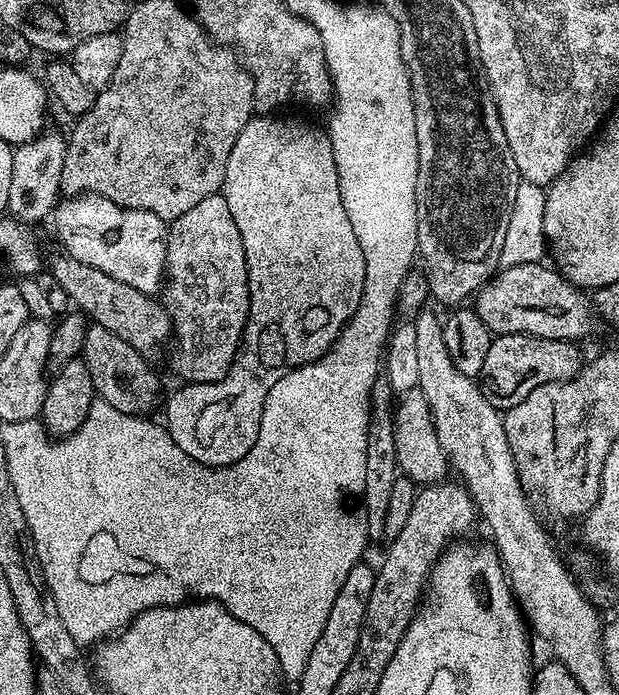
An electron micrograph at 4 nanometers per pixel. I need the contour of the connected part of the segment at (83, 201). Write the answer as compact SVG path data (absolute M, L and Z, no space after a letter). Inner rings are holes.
M85 194L82 196L73 196L71 198L64 198L57 203L56 207L52 209L51 219L56 220L56 224L60 227L60 232L64 235L63 251L69 256L78 258L78 262L82 262L85 266L94 266L94 270L102 270L102 274L110 274L110 278L118 278L118 282L126 282L126 286L134 286L134 290L139 292L146 292L149 294L156 294L161 291L164 283L166 266L166 246L168 245L168 230L165 221L158 218L158 214L150 214L146 210L134 210L133 208L123 208L114 202L110 202L110 198L102 198L95 194Z

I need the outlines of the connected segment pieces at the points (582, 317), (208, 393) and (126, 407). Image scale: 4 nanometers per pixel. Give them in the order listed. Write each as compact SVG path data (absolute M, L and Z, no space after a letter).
M529 262L522 266L514 266L513 268L501 267L497 271L496 275L476 293L474 297L474 310L478 314L478 318L482 318L482 322L485 326L493 332L496 336L505 336L506 334L522 334L523 336L537 336L538 338L554 338L555 340L571 340L573 342L583 341L583 336L588 336L592 331L595 330L596 324L598 325L598 317L594 311L594 304L591 299L588 300L583 291L577 288L576 285L569 283L568 280L564 279L559 272L556 271L555 267L549 266L544 262Z
M256 114L242 126L242 134L238 134L238 142L234 142L234 150L230 150L230 158L226 161L226 174L222 195L226 198L226 206L230 206L230 218L234 218L234 226L238 226L238 234L242 234L242 250L246 250L246 270L248 271L248 289L250 290L250 306L248 321L240 339L240 349L236 351L234 362L228 374L221 380L205 384L181 383L180 389L163 405L168 435L174 438L178 446L192 460L196 460L205 468L231 468L234 462L246 458L258 438L258 426L264 414L264 403L274 382L278 382L286 374L296 371L304 364L312 364L318 358L328 355L333 342L337 340L350 318L360 309L364 279L368 276L368 260L364 256L358 238L354 238L352 220L346 218L344 194L338 186L338 166L336 165L336 150L332 147L332 139L328 137L323 127L311 128L308 124L295 124L292 120L275 120L272 114Z
M89 323L84 330L84 347L82 349L82 364L89 368L93 379L93 390L103 403L114 406L129 418L144 418L161 403L160 380L152 373L147 359L140 355L130 342L122 342L118 334L110 334L102 326Z

